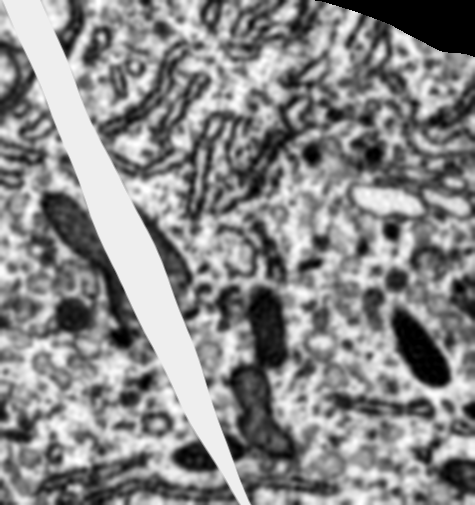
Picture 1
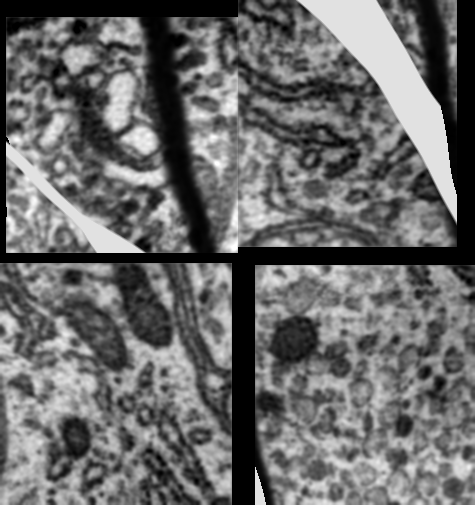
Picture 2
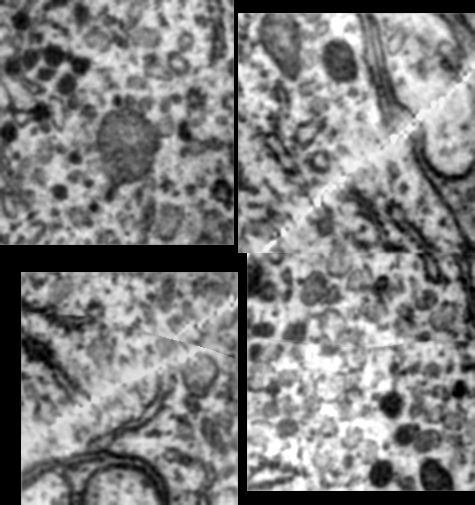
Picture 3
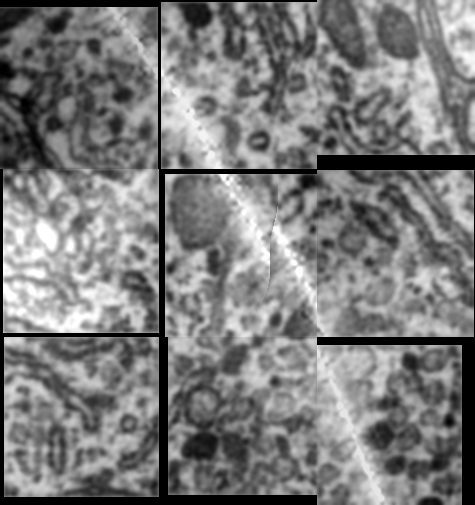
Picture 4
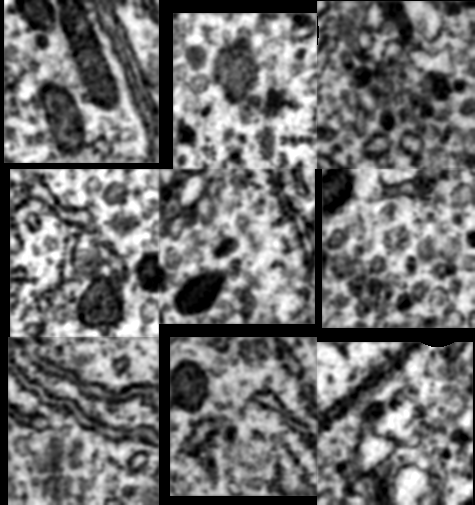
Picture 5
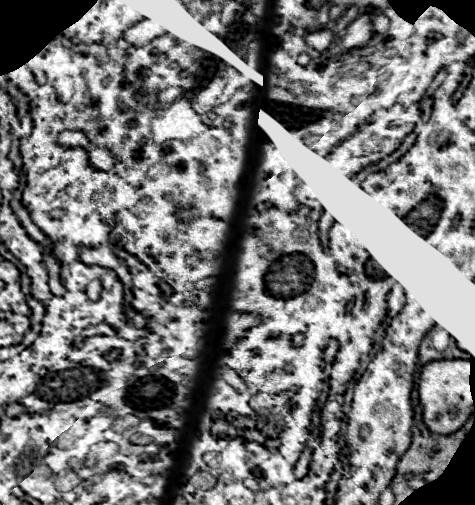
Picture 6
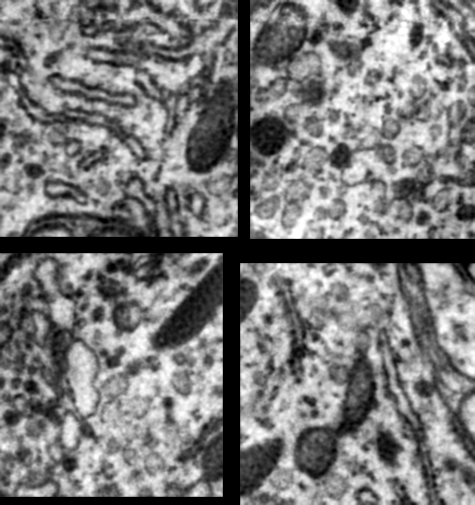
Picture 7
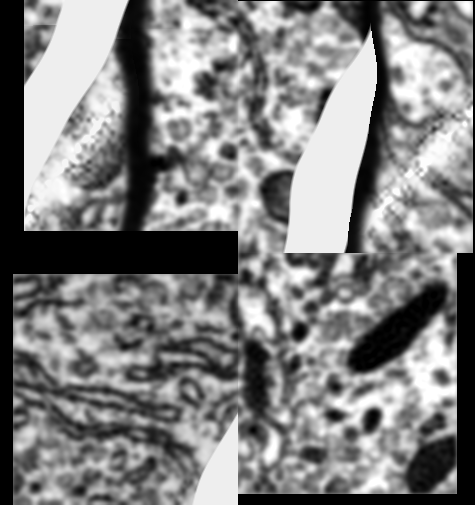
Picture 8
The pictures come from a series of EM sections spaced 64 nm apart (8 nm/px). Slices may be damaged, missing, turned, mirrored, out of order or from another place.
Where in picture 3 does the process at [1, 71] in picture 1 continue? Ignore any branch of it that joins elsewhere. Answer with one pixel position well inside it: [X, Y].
[125, 500]

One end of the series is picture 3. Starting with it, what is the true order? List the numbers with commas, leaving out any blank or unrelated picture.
3, 4, 2, 5, 6, 8, 7, 1

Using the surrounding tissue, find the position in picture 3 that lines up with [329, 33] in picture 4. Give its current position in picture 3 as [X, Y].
[271, 58]

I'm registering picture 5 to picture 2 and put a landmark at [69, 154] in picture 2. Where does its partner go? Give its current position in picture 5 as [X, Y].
[370, 34]

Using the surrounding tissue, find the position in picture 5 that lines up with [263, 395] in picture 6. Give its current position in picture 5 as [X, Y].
[271, 478]

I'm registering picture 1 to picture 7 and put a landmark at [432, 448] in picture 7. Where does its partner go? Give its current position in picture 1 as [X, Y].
[189, 500]

